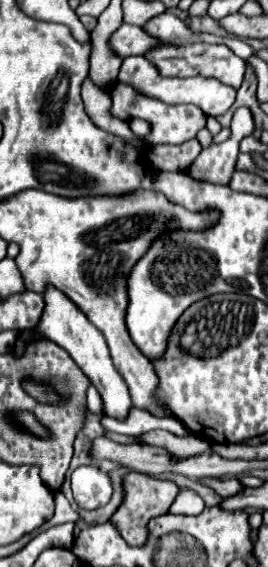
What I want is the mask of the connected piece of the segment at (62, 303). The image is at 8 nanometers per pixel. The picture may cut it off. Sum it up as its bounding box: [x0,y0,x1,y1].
[38,287,132,421]

